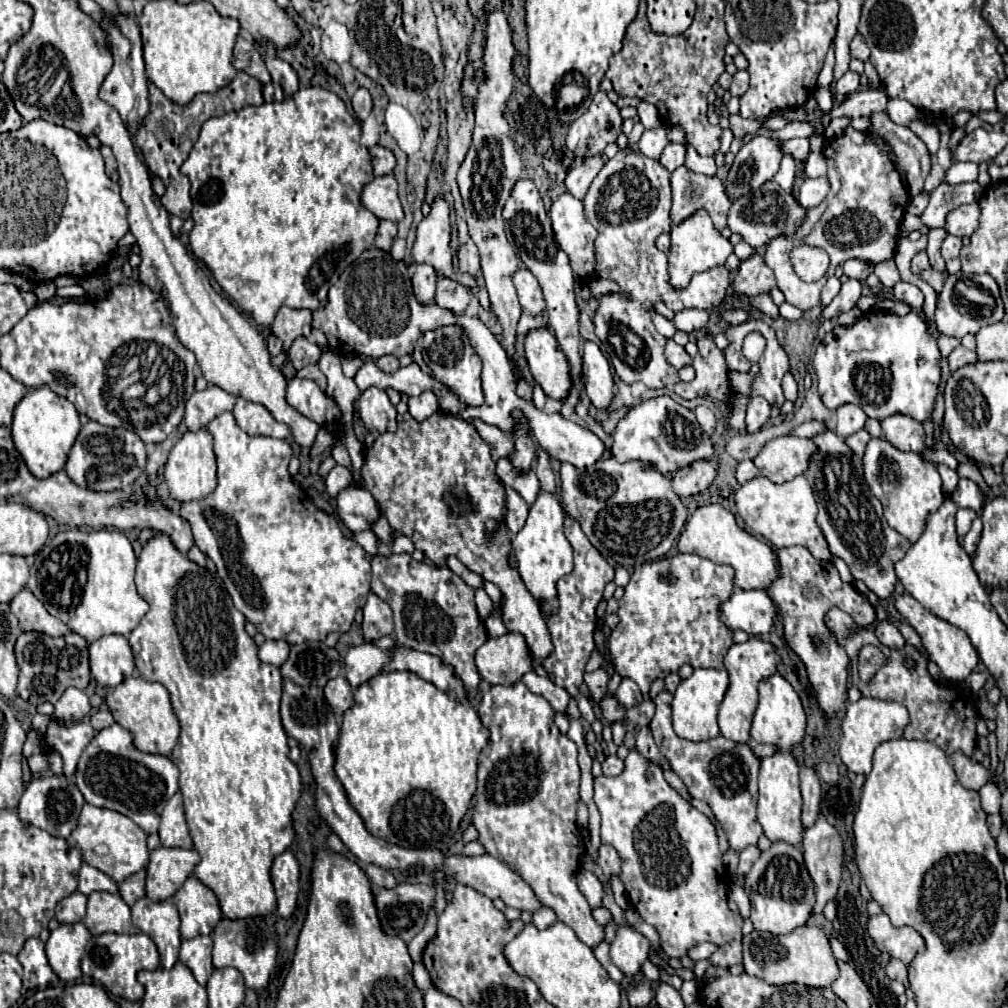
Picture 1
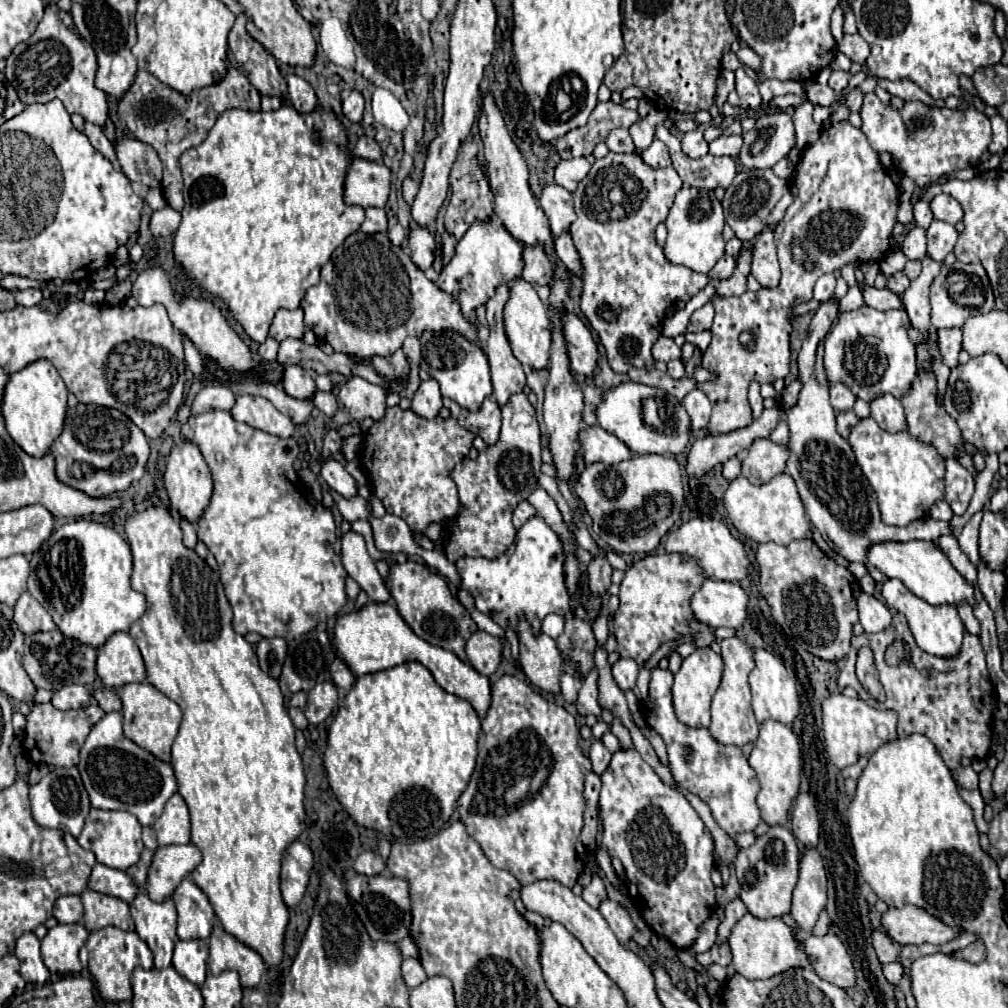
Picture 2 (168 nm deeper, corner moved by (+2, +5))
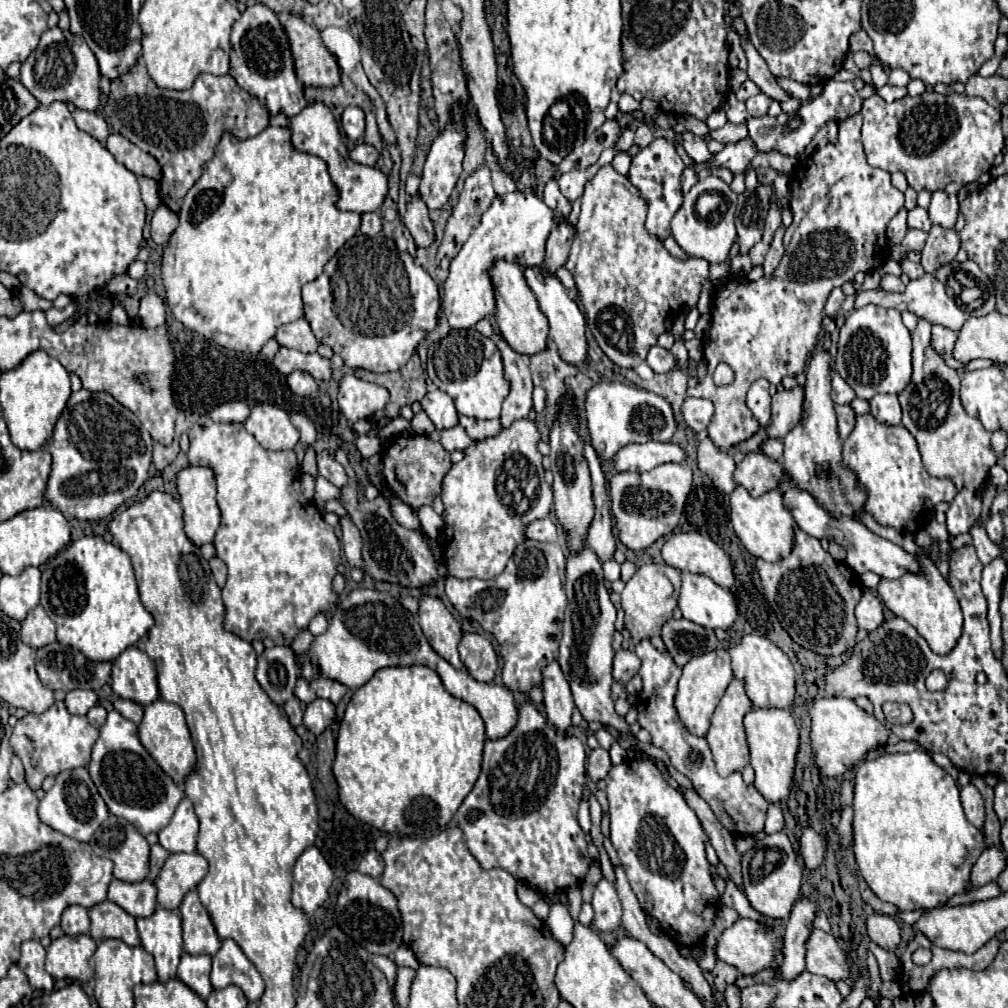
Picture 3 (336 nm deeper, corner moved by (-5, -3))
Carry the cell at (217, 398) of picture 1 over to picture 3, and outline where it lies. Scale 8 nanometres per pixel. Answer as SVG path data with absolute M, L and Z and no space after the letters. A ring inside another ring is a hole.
M224 402L210 412L214 422L244 422L250 414L248 404L244 402Z

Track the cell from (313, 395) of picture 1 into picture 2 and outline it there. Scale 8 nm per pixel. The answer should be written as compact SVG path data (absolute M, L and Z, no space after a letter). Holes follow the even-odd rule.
M287 366L285 368L283 388L289 396L293 396L297 400L313 398L313 394L317 392L317 386L315 386L315 380L313 380L311 372L303 370L301 366Z

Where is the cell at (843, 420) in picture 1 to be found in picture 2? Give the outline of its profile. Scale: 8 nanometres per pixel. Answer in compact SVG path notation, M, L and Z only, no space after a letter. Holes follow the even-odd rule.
M835 384L831 386L831 406L835 412L847 412L847 410L853 410L855 406L855 396L853 392L849 392L849 388L845 388L843 384Z

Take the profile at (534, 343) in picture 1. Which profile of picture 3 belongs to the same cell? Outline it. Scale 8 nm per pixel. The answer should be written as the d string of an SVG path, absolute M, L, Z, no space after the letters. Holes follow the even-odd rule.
M496 260L490 266L490 278L492 278L494 294L496 294L496 322L498 322L498 328L504 340L516 352L524 352L528 356L532 356L532 352L540 352L540 348L546 348L548 320L540 312L538 302L524 280L524 274L520 272L520 266L516 262Z

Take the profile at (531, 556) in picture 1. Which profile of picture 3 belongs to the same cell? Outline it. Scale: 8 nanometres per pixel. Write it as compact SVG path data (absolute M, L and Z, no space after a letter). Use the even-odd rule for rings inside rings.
M524 540L516 546L514 558L510 558L504 572L490 580L468 578L458 580L454 576L446 578L446 594L462 618L476 620L486 632L490 632L500 644L502 656L502 680L504 686L512 692L528 694L534 686L542 684L542 670L556 660L558 642L560 642L560 624L564 620L566 608L566 594L564 594L564 572L566 572L566 558L564 548L556 542L534 542Z

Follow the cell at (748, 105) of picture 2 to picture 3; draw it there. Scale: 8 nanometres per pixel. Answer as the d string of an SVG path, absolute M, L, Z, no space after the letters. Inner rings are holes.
M756 94L752 98L746 100L746 108L748 108L748 114L750 116L764 116L768 112L768 106L772 104L772 98L768 98L766 94Z

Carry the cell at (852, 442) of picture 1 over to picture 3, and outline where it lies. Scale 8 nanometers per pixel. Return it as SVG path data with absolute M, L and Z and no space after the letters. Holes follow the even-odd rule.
M836 404L834 410L838 416L838 436L840 440L846 440L848 434L852 432L852 424L856 422L856 414L850 406L842 406L842 404Z

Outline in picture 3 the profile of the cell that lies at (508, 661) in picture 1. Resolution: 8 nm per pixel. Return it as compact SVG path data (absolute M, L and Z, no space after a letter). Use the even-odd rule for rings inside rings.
M464 634L458 644L460 660L468 674L478 682L492 682L498 670L498 658L488 638L480 634Z

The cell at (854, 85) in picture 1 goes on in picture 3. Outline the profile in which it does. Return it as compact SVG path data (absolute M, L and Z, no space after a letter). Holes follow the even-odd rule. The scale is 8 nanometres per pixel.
M828 80L822 88L822 94L818 94L816 98L802 102L802 106L792 112L792 114L780 114L776 118L772 116L760 116L760 118L750 118L746 122L748 126L748 134L750 138L756 142L758 150L772 150L778 148L782 154L786 156L794 156L794 158L802 158L804 148L810 144L810 140L814 138L814 134L830 120L834 122L844 122L848 116L860 112L862 108L862 98L858 96L858 90L854 88L852 82L836 82L836 80Z

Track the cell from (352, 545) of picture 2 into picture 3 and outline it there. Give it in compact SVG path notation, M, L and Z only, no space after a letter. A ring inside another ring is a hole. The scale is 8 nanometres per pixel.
M340 516L340 526L342 526L342 548L346 554L346 560L350 566L360 566L362 568L362 538L354 522L346 516Z

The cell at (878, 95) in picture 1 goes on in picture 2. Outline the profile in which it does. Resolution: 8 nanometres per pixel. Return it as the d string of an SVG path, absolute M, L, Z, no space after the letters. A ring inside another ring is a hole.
M865 94L861 108L863 126L861 130L869 138L877 152L889 152L895 164L905 176L917 186L925 186L931 180L939 180L943 174L975 166L987 146L991 144L993 132L989 118L975 108L965 112L949 108L927 108L921 102L905 102L903 110L893 110L891 104L883 104L875 94Z

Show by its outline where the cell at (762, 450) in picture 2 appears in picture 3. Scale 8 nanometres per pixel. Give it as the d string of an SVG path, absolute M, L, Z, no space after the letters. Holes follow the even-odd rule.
M750 452L740 464L736 464L734 480L756 498L776 488L776 476L780 476L780 472L784 470L778 462L766 458L762 452Z

